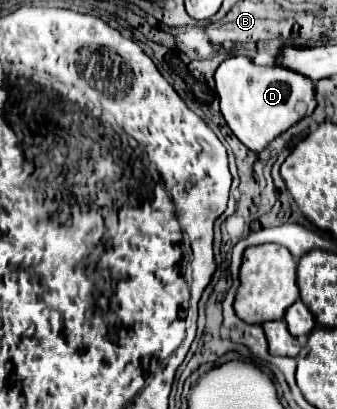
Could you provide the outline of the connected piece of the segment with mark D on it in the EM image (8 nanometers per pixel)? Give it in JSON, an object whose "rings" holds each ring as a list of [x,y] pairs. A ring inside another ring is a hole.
{"rings":[[[247,56],[223,60],[215,72],[215,82],[227,126],[253,152],[261,152],[271,140],[309,116],[317,106],[315,88],[309,78],[281,66],[255,66]]]}

